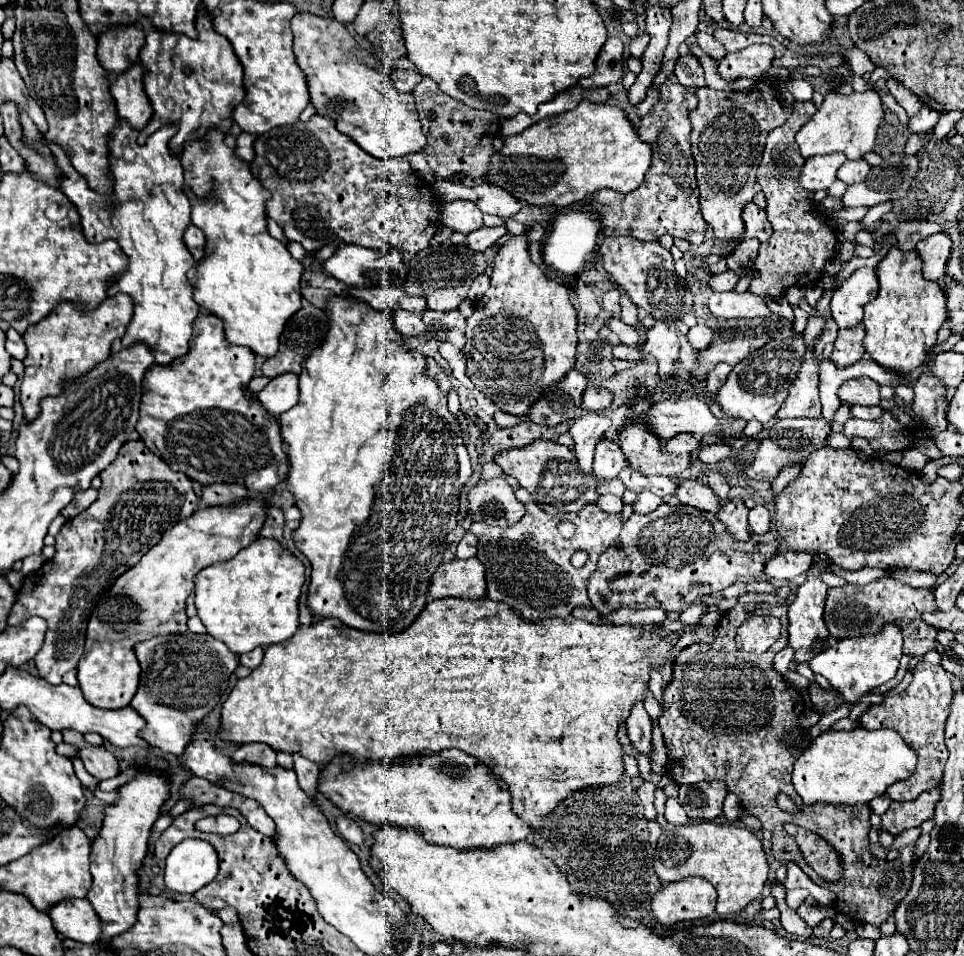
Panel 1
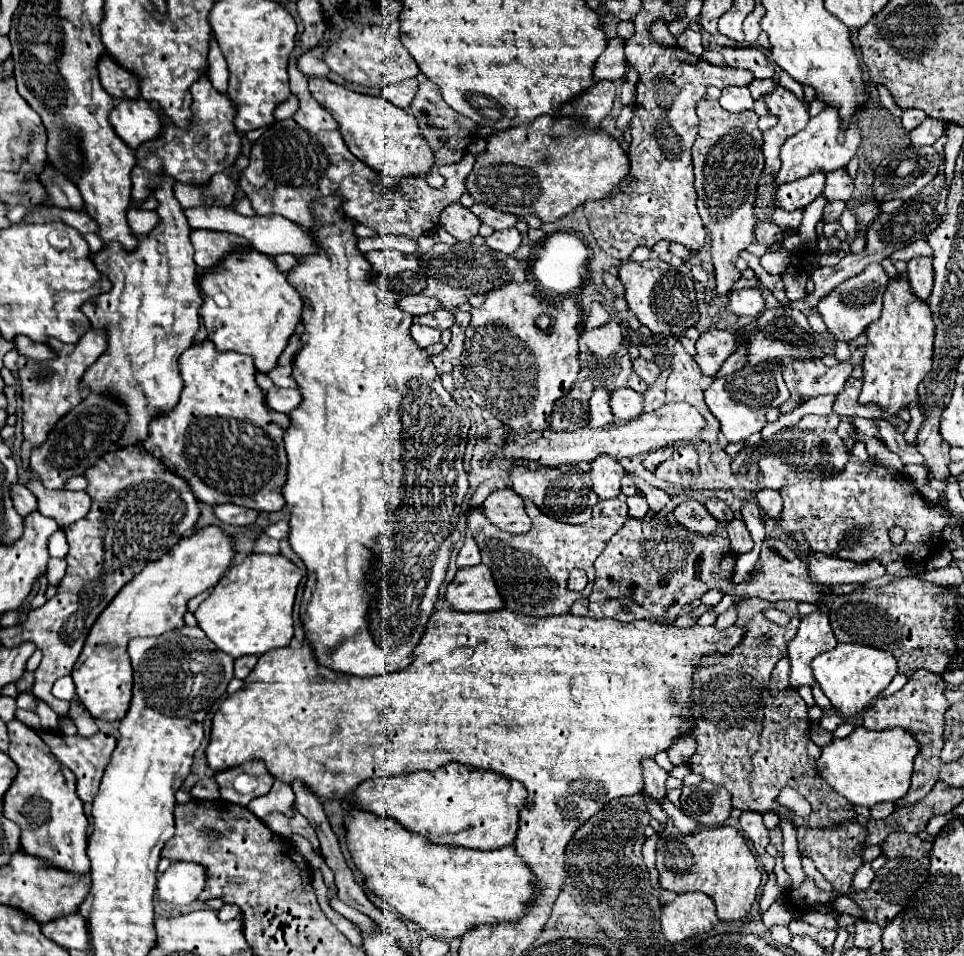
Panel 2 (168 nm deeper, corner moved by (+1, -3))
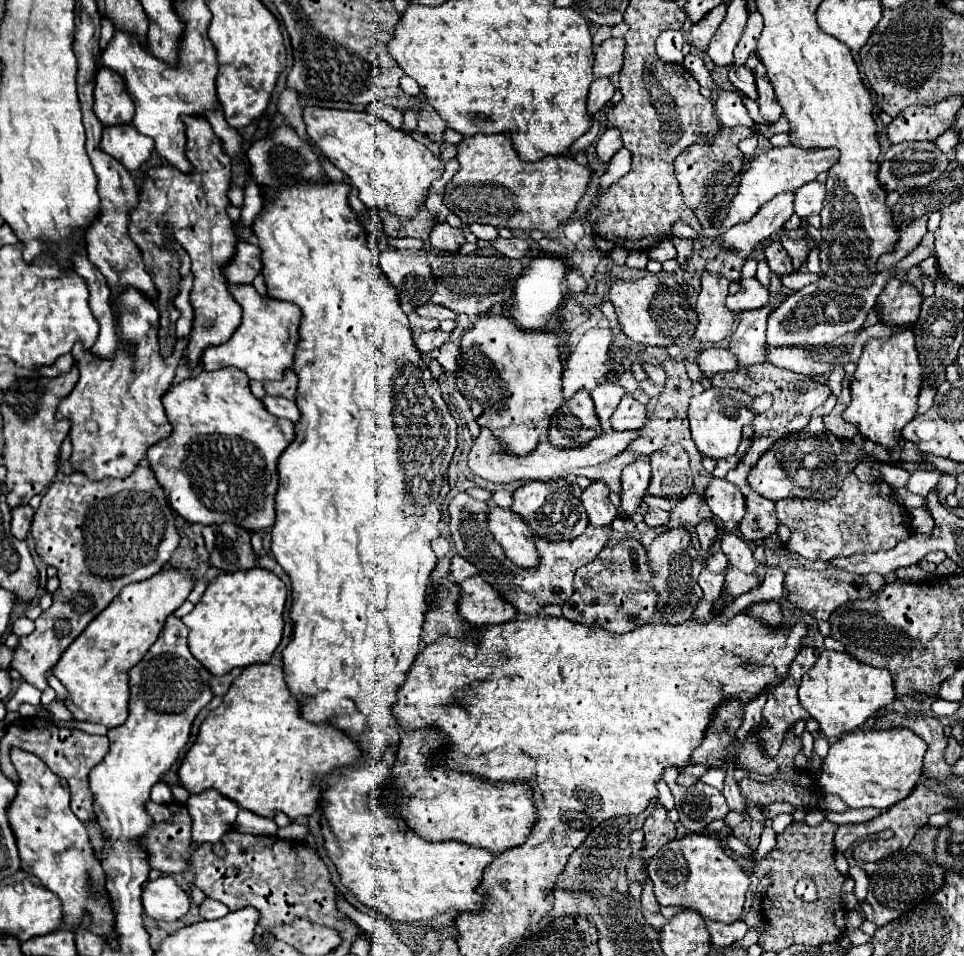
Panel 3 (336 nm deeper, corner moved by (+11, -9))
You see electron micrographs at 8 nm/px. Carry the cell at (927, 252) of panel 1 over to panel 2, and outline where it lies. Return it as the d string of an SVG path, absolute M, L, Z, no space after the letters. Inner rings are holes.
M916 256L908 262L908 272L906 272L910 286L914 294L920 300L928 300L932 292L932 280L934 280L934 270L932 270L932 256Z

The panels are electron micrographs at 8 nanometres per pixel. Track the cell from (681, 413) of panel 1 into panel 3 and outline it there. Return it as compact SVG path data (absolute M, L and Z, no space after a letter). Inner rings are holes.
M482 428L480 434L474 438L472 450L468 452L468 468L484 480L502 482L502 484L508 484L508 482L514 482L514 480L526 480L526 482L530 482L530 480L550 480L554 476L562 476L562 474L574 472L578 468L586 468L586 466L594 466L594 464L600 464L604 460L610 460L616 454L620 454L638 436L640 436L640 432L610 430L610 432L604 432L604 434L596 436L588 444L584 444L580 448L572 448L572 450L562 450L562 448L552 446L550 442L540 442L538 448L532 454L528 454L524 458L518 458L514 454L504 454L504 448L500 446L502 442L498 438L494 438L494 434L488 428Z

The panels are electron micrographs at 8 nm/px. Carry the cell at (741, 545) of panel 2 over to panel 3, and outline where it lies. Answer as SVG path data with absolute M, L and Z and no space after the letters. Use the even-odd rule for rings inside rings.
M724 534L722 536L722 550L734 568L738 568L746 574L752 574L758 568L758 562L756 562L748 542L738 538L736 534Z

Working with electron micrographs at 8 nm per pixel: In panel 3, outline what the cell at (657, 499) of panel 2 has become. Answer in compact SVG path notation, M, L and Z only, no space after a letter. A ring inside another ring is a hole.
M652 508L644 516L644 522L648 526L666 526L670 522L670 514L662 509Z

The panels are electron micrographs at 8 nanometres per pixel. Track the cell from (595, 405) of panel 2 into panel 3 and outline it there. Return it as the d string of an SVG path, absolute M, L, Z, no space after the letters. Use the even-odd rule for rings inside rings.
M614 382L598 386L592 392L592 400L596 404L596 414L598 414L604 430L610 428L610 416L616 410L616 406L620 404L620 398L624 398L624 396L626 396L626 390L620 384L614 384Z

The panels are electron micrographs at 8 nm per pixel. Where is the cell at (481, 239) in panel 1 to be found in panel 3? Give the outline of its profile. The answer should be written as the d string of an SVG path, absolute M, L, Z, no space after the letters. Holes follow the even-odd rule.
M514 236L510 240L498 238L498 240L494 240L494 248L508 258L522 258L522 256L528 256L530 242L526 238L520 238L520 236Z

